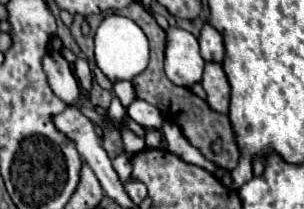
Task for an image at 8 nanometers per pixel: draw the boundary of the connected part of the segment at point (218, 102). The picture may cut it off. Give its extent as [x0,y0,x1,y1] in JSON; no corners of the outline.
[202,63,230,113]

